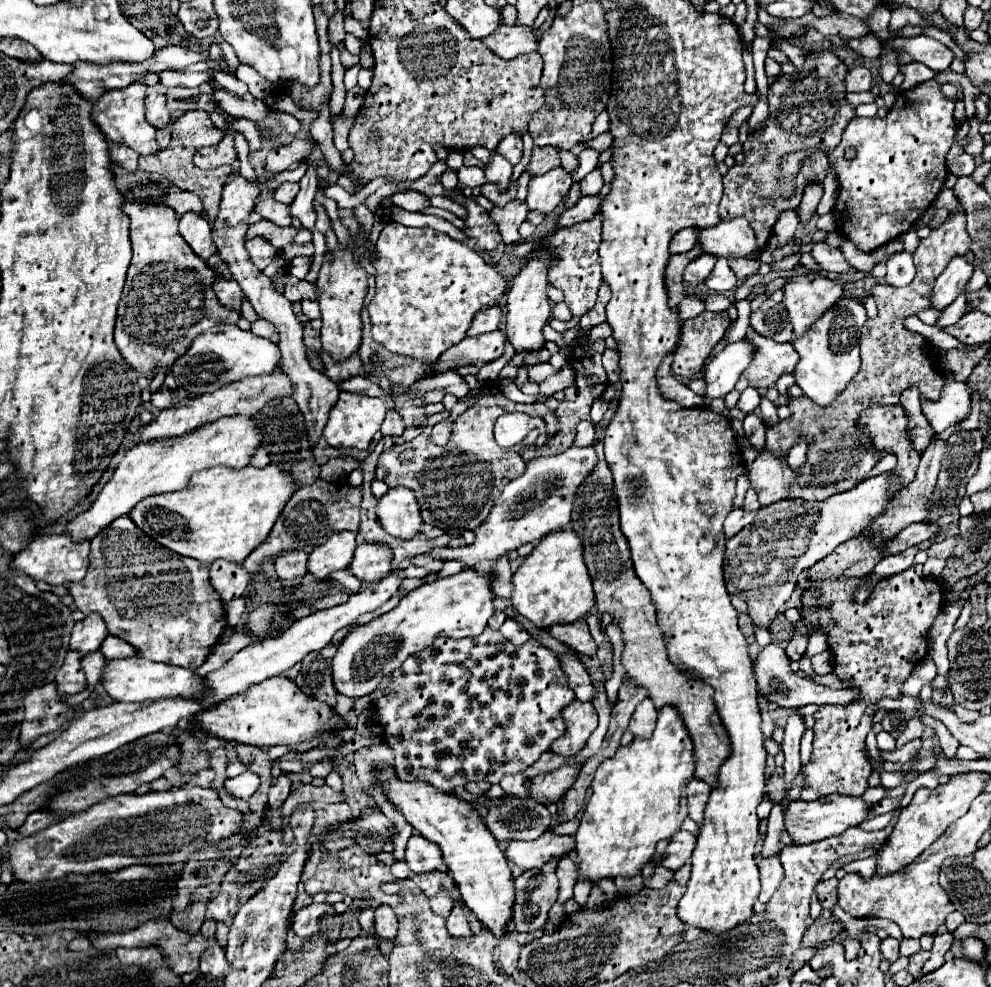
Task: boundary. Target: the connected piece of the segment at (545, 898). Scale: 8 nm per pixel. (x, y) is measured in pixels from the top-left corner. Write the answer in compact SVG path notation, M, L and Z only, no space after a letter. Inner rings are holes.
M545 863L539 869L525 871L515 879L515 931L535 931L545 925L547 913L559 895L559 881L555 875L557 863Z

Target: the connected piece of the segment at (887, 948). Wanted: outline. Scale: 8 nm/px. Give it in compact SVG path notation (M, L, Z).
M887 937L885 941L881 941L881 951L883 951L883 957L889 961L889 965L895 963L899 959L899 941Z

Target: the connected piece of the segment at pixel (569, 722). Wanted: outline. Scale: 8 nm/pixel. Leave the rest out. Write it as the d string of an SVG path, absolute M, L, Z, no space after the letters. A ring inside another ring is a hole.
M575 699L565 707L563 719L565 719L567 731L563 737L553 741L551 751L561 757L573 757L585 747L587 739L597 729L597 711L589 701Z

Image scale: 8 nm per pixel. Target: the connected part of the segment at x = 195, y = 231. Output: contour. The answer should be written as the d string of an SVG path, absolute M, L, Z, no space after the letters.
M191 211L185 213L179 219L179 233L203 261L217 251L215 243L211 241L211 223L203 215L195 215Z

